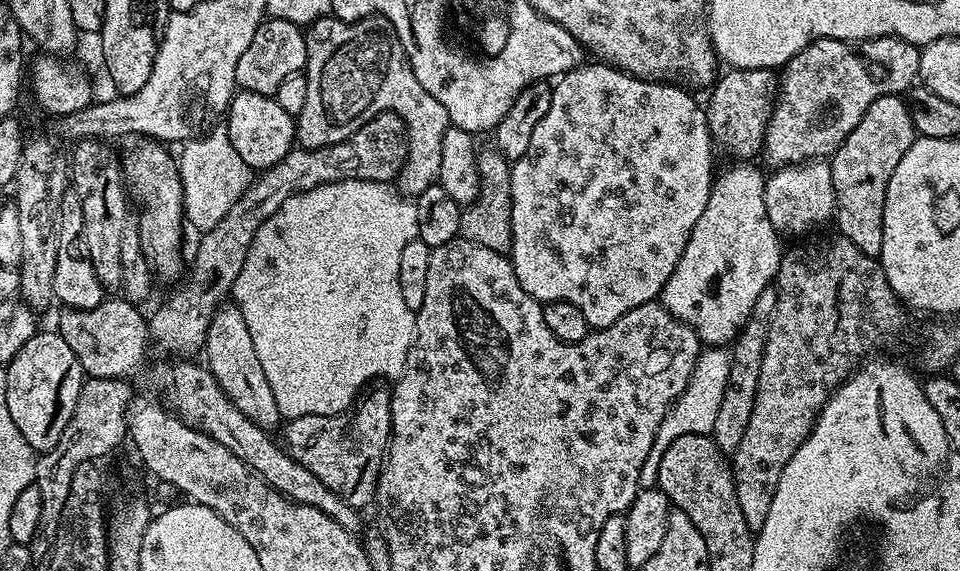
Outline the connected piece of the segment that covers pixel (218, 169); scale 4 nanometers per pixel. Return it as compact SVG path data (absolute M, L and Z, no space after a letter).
M209 131L194 140L183 141L184 148L178 152L178 167L180 181L184 191L184 215L187 223L200 228L201 233L206 233L234 206L234 202L248 189L250 183L250 169L242 158L238 158L238 150L230 142L227 131Z

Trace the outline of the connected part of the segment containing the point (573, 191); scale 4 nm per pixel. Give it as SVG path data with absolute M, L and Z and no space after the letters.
M607 62L581 63L574 70L564 73L552 84L550 110L542 122L538 122L534 135L530 138L530 147L526 154L511 165L512 181L512 247L510 259L512 269L526 294L544 304L550 302L570 302L570 306L578 306L582 310L582 318L586 318L589 329L605 328L622 314L634 310L643 304L651 304L663 293L670 274L674 274L674 266L682 258L682 250L690 242L690 234L694 226L698 226L698 218L702 218L702 210L706 210L706 202L712 193L714 171L712 172L712 148L714 141L708 129L707 111L691 96L691 91L672 82L639 80L627 72L613 68Z

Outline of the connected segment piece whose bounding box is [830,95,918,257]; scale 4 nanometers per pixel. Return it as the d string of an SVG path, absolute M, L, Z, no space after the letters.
M903 95L883 96L874 102L870 102L870 110L862 114L862 122L850 130L846 142L838 146L838 150L832 153L830 163L832 165L832 177L834 178L834 194L836 195L836 211L834 224L837 224L839 235L850 238L858 250L867 256L879 257L882 250L882 226L884 225L884 203L886 202L886 190L890 186L890 174L902 162L902 154L910 150L910 146L918 138L918 133L912 121L912 111L908 108L908 100Z

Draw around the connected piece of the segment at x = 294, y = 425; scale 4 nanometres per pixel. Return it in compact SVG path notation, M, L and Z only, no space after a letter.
M380 386L369 387L357 399L347 415L306 414L291 417L283 425L285 428L282 444L288 455L294 458L294 462L306 466L306 470L310 470L310 474L314 474L314 478L318 478L322 486L326 486L335 496L342 498L350 507L357 510L364 510L368 503L371 505L375 501L376 483L380 480L380 471L384 469L388 441L392 439L392 398L387 387L385 389L376 387Z

